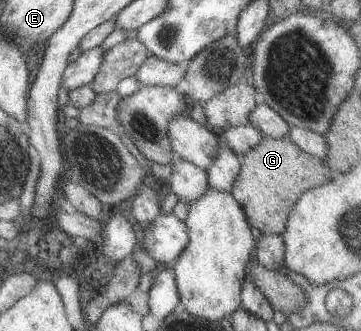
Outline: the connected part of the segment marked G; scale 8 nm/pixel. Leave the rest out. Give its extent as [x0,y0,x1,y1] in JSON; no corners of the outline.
[229,136,337,235]

